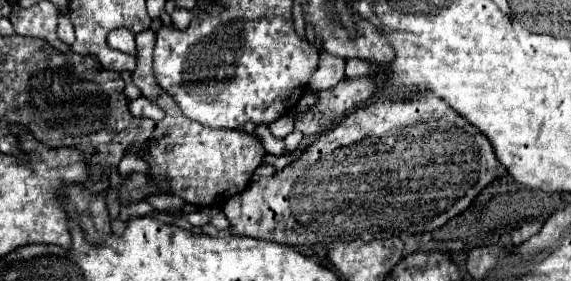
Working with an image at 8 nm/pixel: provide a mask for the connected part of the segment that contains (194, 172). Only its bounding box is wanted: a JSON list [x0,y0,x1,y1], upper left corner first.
[143,115,263,207]

